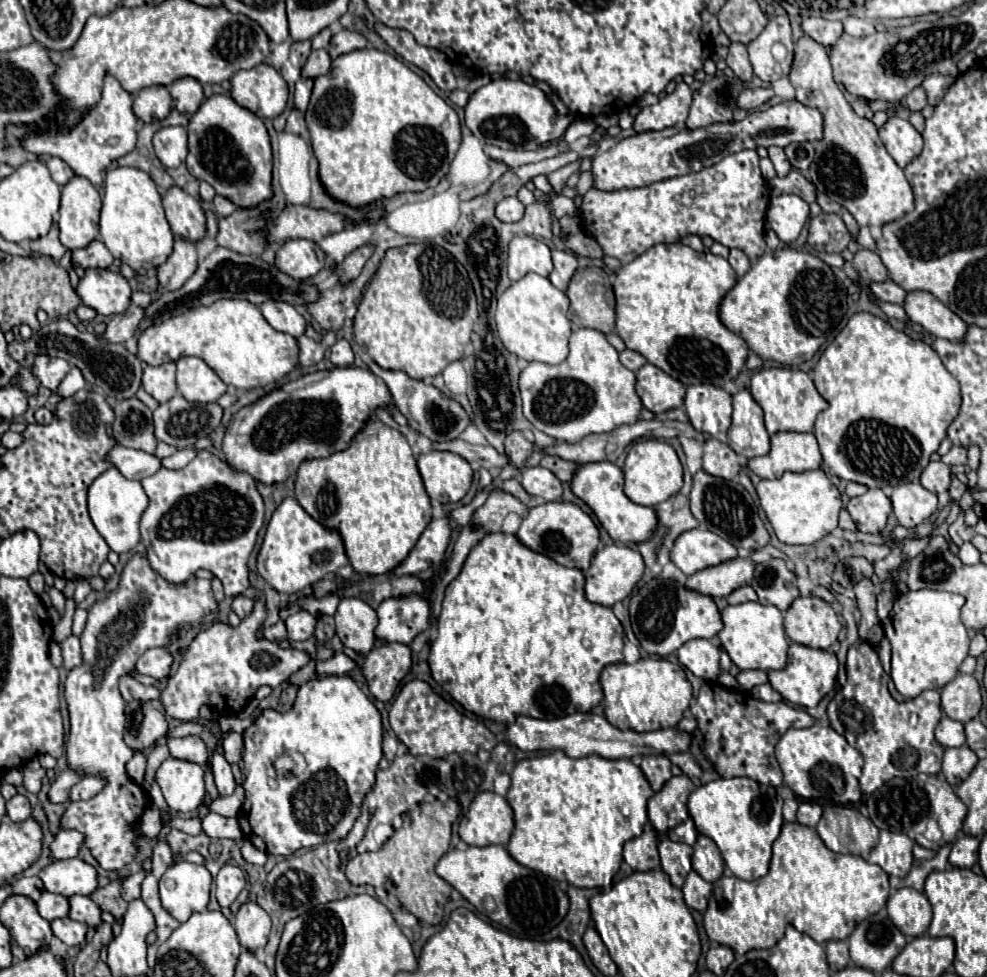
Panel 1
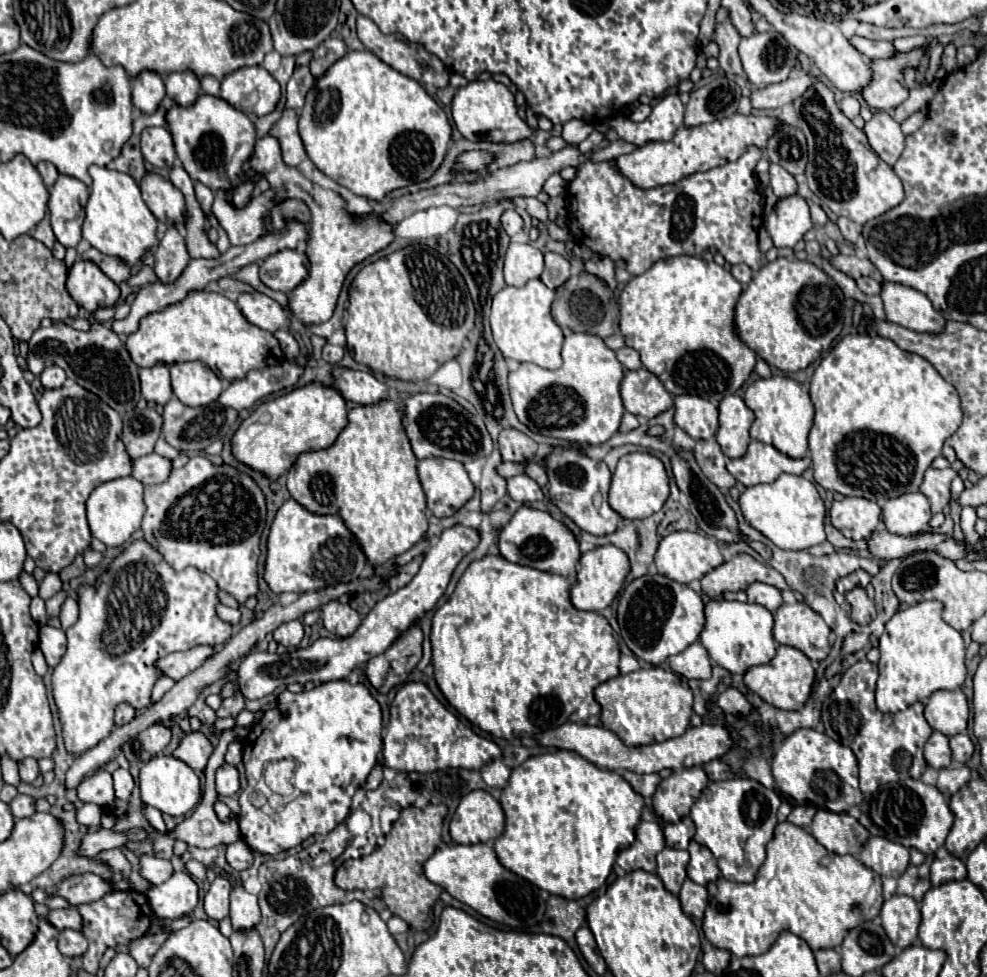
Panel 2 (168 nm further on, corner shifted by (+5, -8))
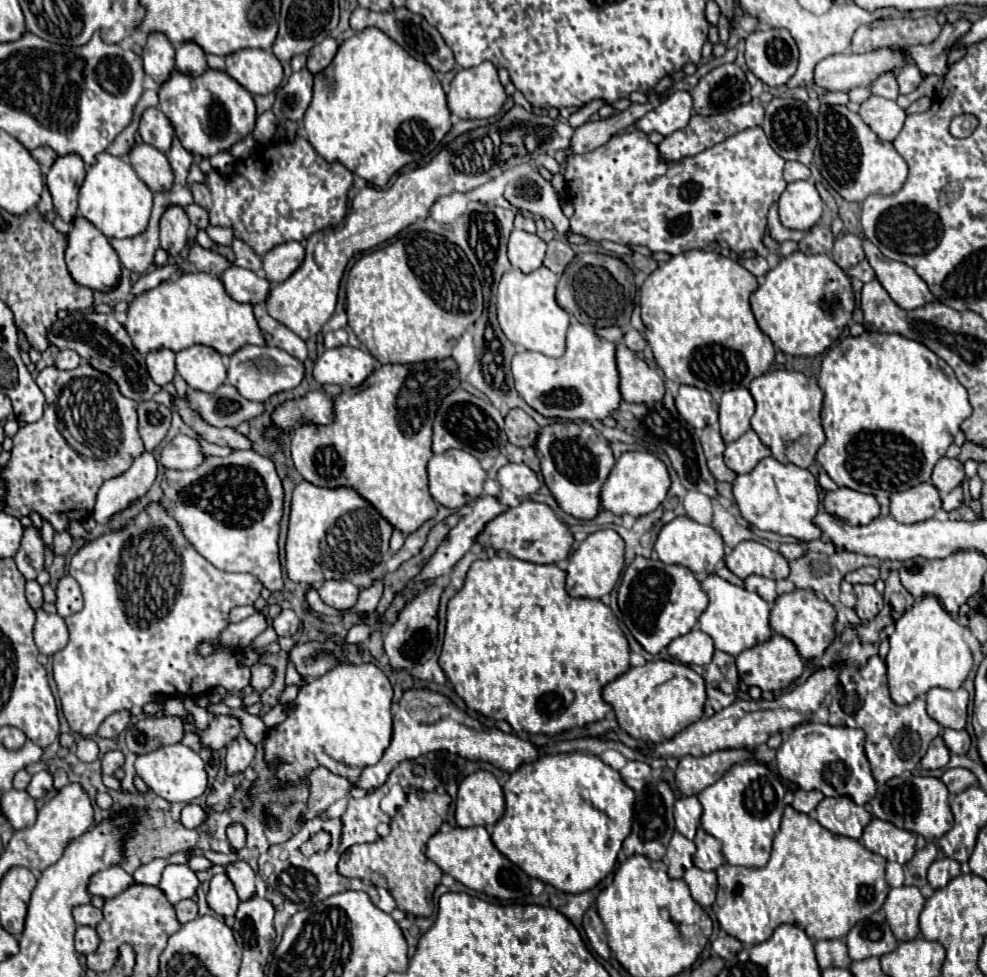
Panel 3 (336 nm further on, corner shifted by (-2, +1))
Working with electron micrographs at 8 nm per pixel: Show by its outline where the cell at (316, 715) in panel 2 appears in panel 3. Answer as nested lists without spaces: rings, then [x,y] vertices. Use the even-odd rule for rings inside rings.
[[[373,663],[333,667],[333,671],[303,685],[295,699],[297,707],[281,725],[269,729],[265,737],[265,761],[279,761],[279,769],[287,769],[285,775],[289,783],[299,783],[319,765],[327,767],[331,773],[339,773],[339,763],[359,769],[375,765],[391,743],[391,697],[393,689],[389,679]]]

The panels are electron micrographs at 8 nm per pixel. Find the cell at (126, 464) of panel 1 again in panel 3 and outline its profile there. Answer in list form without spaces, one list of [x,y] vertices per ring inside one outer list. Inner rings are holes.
[[[177,435],[161,451],[161,463],[165,469],[195,469],[205,461],[201,445],[195,437]]]

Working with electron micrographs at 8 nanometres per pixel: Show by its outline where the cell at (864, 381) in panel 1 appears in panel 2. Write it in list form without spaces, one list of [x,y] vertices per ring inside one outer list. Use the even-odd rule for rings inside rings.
[[[848,334],[816,368],[810,380],[810,398],[816,408],[810,430],[810,458],[816,482],[844,496],[860,496],[882,504],[888,498],[916,492],[930,462],[940,456],[948,436],[962,422],[960,396],[936,368],[918,354],[898,348],[882,336]]]

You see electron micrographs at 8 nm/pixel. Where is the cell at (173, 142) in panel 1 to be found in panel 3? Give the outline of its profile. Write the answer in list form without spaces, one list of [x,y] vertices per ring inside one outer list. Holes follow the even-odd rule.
[[[149,107],[143,111],[141,115],[141,123],[139,123],[139,135],[145,143],[157,147],[159,151],[169,151],[171,147],[171,139],[175,135],[169,119],[155,107]]]

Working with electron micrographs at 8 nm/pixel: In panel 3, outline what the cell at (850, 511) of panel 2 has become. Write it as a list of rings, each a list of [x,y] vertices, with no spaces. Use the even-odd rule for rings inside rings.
[[[847,487],[827,491],[823,497],[823,507],[829,515],[837,515],[849,525],[867,525],[879,517],[879,503],[873,495],[865,495]]]

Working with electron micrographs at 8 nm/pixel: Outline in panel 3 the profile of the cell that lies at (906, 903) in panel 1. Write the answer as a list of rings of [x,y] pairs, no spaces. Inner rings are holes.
[[[897,887],[889,891],[883,911],[887,923],[891,925],[899,941],[909,941],[917,937],[919,913],[923,911],[923,905],[925,905],[925,897],[917,887]]]

